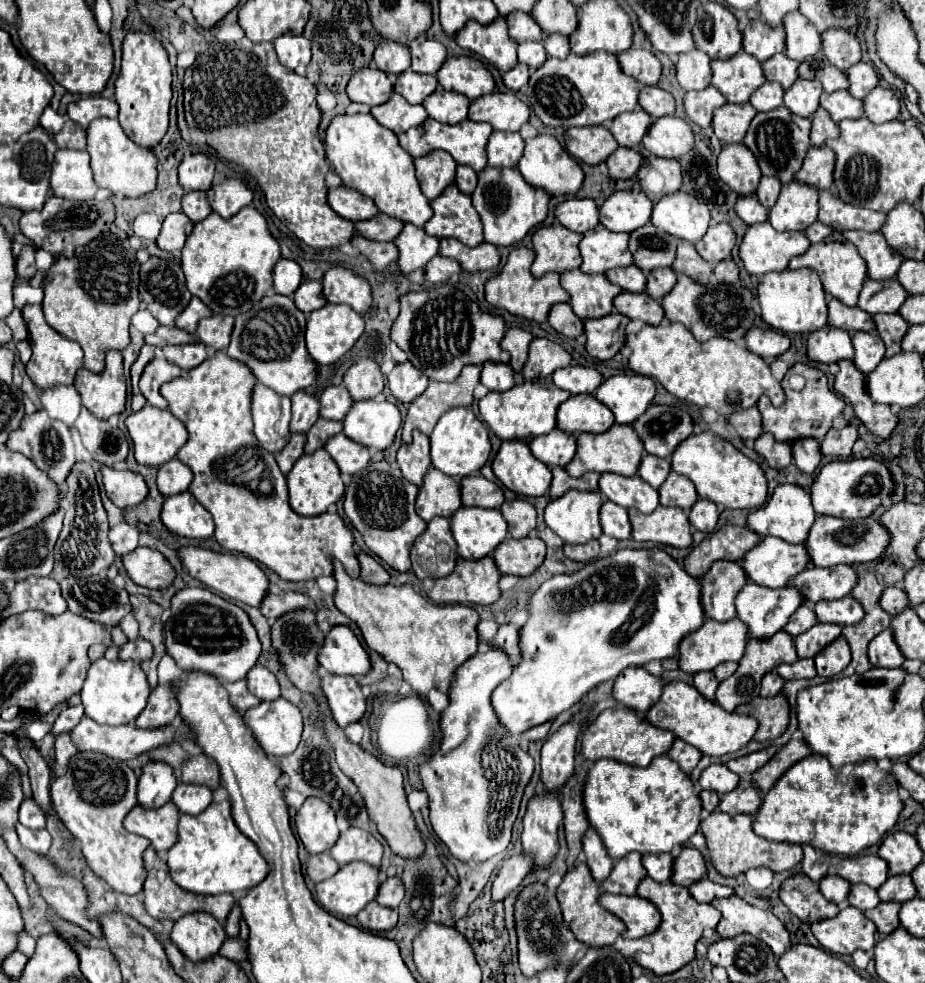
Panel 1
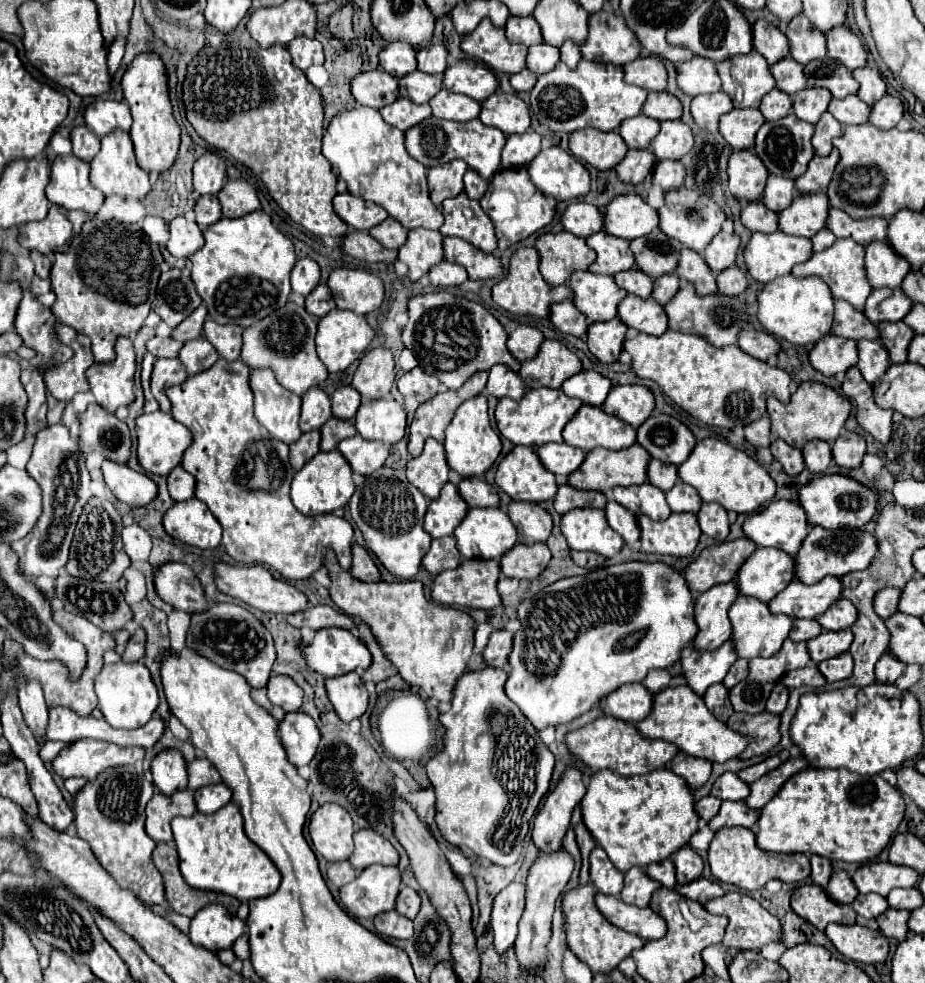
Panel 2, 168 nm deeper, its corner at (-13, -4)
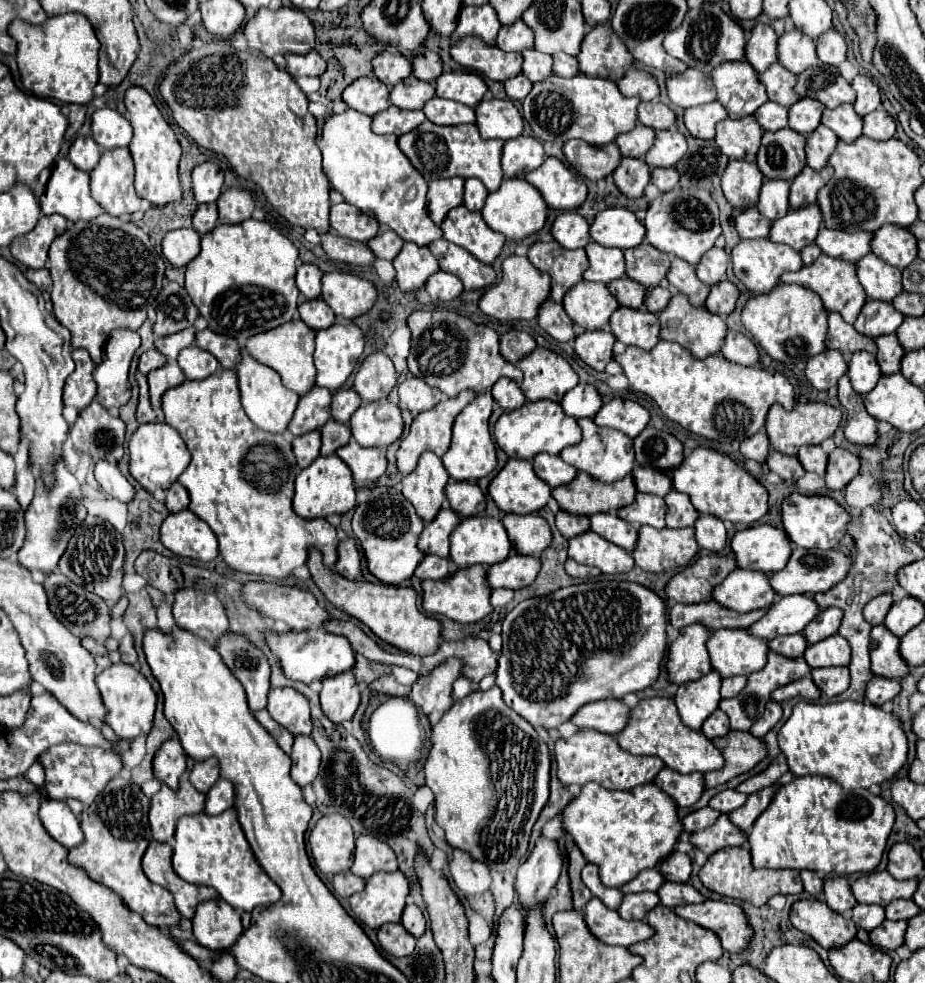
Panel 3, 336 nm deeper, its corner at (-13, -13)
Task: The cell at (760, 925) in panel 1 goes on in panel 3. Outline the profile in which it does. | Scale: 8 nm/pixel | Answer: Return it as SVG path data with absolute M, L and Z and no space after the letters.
M705 901L699 905L677 907L675 911L681 913L683 919L715 931L727 953L745 951L753 939L753 927L749 923L749 917L737 903Z

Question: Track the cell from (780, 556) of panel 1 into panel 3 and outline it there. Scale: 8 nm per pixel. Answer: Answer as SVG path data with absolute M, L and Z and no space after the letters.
M735 569L725 577L721 585L717 585L717 589L713 591L713 599L739 613L767 609L777 597L769 581L771 579L767 573Z

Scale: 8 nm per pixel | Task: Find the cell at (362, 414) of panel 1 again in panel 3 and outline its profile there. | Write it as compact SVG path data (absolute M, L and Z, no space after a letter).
M381 399L377 403L361 405L361 409L353 413L349 427L359 445L385 449L401 437L403 417L397 405Z

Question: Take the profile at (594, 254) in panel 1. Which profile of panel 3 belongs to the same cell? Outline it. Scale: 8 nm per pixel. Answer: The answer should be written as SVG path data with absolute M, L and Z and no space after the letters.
M591 241L585 251L589 257L589 269L583 273L585 281L611 283L615 279L625 277L625 259L621 249L607 249Z

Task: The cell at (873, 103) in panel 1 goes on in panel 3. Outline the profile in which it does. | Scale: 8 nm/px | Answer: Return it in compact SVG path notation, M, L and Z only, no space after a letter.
M883 107L863 117L863 135L875 141L885 141L891 139L893 133L895 133L895 119Z

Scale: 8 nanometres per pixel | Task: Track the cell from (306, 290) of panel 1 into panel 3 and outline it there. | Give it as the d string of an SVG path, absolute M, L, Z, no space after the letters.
M321 297L311 299L311 301L303 301L299 305L299 315L315 331L329 327L335 321L335 313L331 311L331 307Z

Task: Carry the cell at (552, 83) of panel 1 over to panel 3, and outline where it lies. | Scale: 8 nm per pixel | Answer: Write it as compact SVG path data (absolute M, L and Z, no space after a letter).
M583 73L571 79L551 75L541 83L533 83L529 97L523 99L523 119L541 141L565 143L569 139L583 139L589 145L607 145L637 125L637 105L639 99L623 97L611 79L587 77Z

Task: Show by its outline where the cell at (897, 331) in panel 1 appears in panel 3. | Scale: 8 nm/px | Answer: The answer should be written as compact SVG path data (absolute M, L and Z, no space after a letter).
M881 335L875 339L877 343L877 361L881 365L883 375L893 375L899 371L901 367L901 359L905 355L905 349L901 347L901 343L897 341L897 335Z

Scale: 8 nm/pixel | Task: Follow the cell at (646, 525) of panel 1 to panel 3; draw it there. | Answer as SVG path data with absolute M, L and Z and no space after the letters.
M649 525L639 529L639 541L633 551L635 565L643 571L659 573L667 569L687 567L697 555L699 545L695 541L695 529L653 529Z

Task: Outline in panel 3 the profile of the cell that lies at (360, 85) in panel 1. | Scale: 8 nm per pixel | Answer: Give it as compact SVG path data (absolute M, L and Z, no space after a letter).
M363 77L355 79L345 91L343 91L343 101L355 109L361 111L363 115L377 115L391 107L389 101L389 87L381 83L377 77Z

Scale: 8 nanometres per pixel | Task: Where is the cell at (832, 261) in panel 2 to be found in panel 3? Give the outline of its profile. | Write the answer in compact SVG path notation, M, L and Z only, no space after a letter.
M825 253L819 255L813 265L805 265L795 273L781 275L781 281L783 283L797 283L801 287L807 287L807 289L815 291L823 299L825 309L841 313L847 323L855 323L857 315L861 313L861 307L867 301L865 291L863 291L861 283L857 281L857 275L855 275L855 263L849 263L849 261L841 259L841 257L829 257Z

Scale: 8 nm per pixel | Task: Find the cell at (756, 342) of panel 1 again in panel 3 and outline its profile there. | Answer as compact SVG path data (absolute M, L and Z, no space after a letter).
M737 331L727 333L721 355L727 357L729 361L741 363L741 365L759 363L759 351L757 351L755 343L749 337L745 337L743 333L737 333Z

